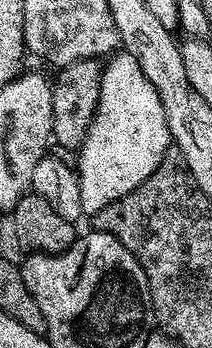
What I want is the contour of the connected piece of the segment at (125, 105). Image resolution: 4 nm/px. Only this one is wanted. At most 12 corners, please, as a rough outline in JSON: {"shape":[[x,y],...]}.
{"shape":[[136,57],[103,66],[80,148],[82,214],[167,158],[164,105]]}

